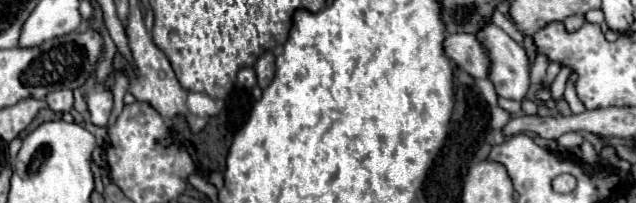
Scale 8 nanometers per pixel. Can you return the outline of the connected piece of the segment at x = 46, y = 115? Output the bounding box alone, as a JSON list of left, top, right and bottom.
[24,109,62,135]

